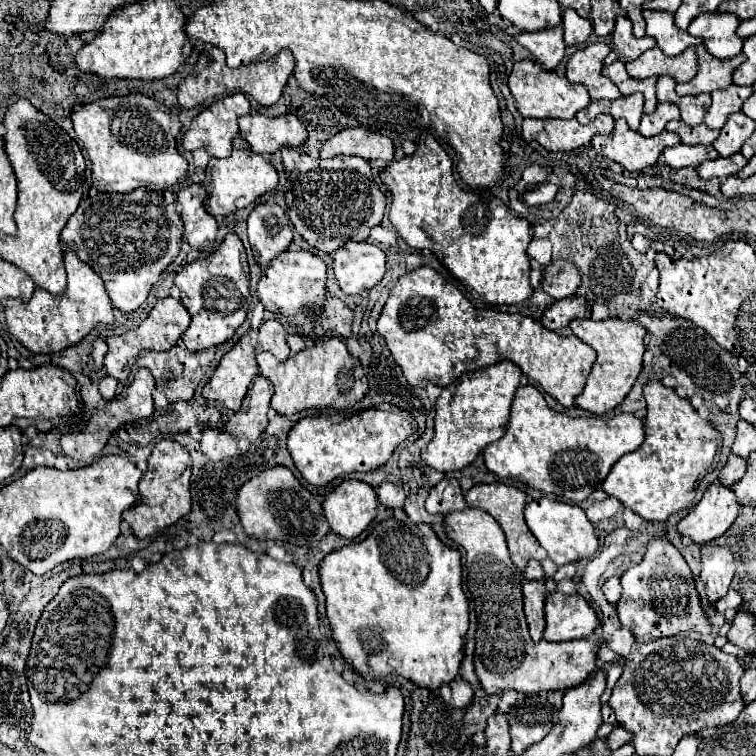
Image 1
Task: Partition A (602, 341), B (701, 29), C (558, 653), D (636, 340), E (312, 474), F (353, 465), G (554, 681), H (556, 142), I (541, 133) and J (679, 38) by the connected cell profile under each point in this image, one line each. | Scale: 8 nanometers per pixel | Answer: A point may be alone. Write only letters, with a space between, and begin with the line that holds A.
A D
B
C G
E F
H I
J

